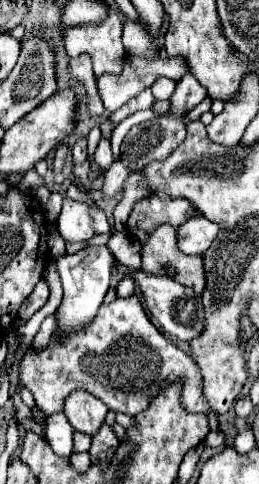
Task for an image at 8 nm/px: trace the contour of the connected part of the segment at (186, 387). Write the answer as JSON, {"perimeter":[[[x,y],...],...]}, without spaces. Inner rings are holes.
{"perimeter":[[[137,296],[103,304],[99,316],[95,316],[75,340],[67,340],[67,344],[55,346],[49,342],[41,352],[27,350],[21,362],[21,382],[33,394],[37,406],[45,408],[47,416],[63,412],[65,398],[71,392],[87,390],[103,400],[111,412],[123,412],[133,418],[143,412],[163,388],[175,382],[183,386],[181,404],[185,412],[209,412],[209,404],[203,396],[203,376],[197,364],[149,322]]]}

